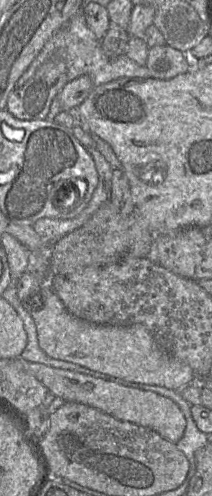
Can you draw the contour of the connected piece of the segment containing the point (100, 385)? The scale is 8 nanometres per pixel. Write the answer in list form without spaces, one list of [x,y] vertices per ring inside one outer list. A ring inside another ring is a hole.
[[[21,358],[23,368],[40,381],[48,391],[66,402],[76,402],[94,407],[113,417],[154,430],[164,439],[176,444],[184,435],[186,418],[180,407],[171,399],[151,391],[126,387],[90,375],[54,368]]]

